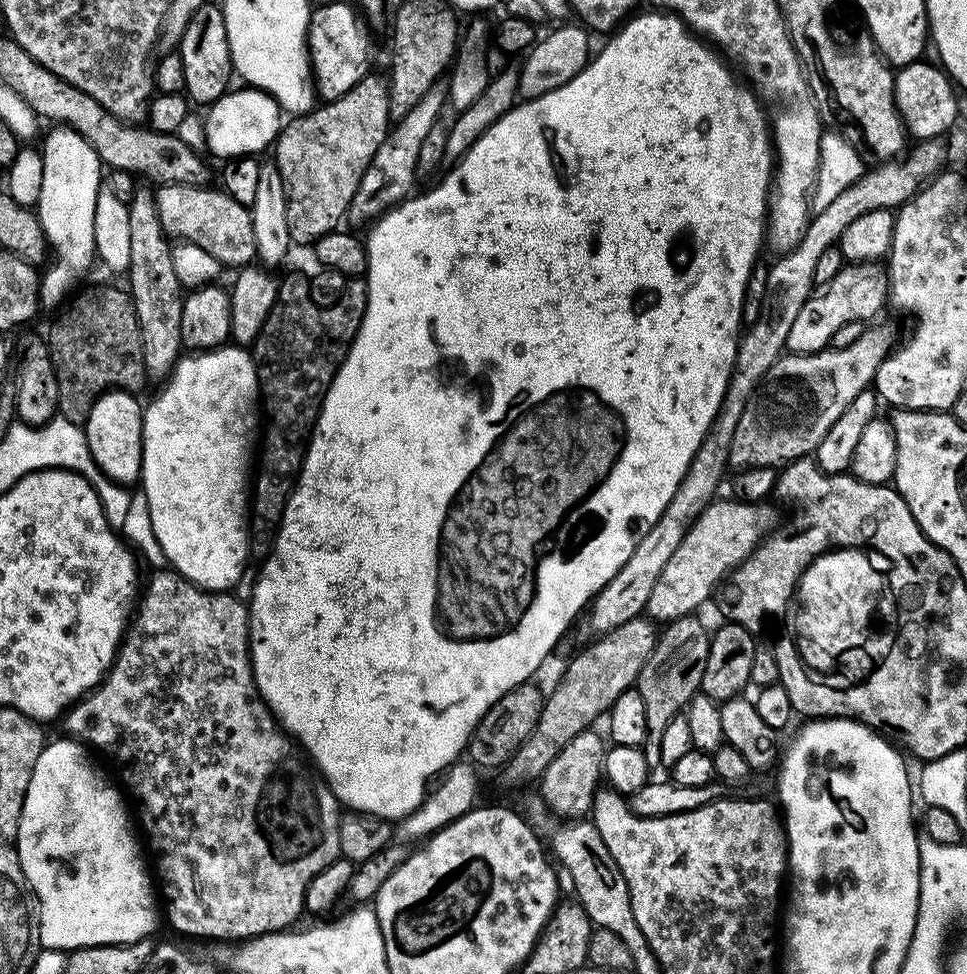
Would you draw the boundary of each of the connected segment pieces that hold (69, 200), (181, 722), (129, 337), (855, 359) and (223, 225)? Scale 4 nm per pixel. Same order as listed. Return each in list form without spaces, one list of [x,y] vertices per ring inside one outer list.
[[[53,128],[56,129],[44,140],[44,162],[34,149],[28,148],[32,146],[19,149],[8,167],[6,185],[9,196],[24,207],[33,207],[40,198],[40,225],[51,255],[52,252],[56,255],[56,264],[49,263],[40,277],[38,304],[41,309],[59,309],[69,299],[68,291],[87,274],[88,267],[97,259],[94,212],[95,200],[102,187],[102,161],[90,142],[73,128]]]
[[[175,570],[167,571],[154,573],[149,578],[148,585],[145,588],[143,585],[134,619],[107,676],[95,690],[68,709],[62,723],[68,727],[69,737],[88,736],[87,743],[93,749],[96,747],[98,751],[105,752],[116,763],[116,768],[120,771],[119,783],[128,784],[133,798],[140,803],[138,824],[139,827],[140,824],[144,827],[144,832],[148,835],[146,848],[150,853],[159,887],[160,884],[164,887],[162,900],[163,903],[164,900],[168,903],[168,920],[178,931],[185,932],[188,936],[209,936],[212,940],[232,940],[231,942],[243,942],[254,936],[265,936],[267,932],[282,932],[291,929],[300,912],[305,911],[304,899],[312,879],[322,870],[326,870],[326,866],[341,859],[338,826],[342,808],[324,777],[309,763],[300,745],[280,727],[256,689],[248,642],[248,604],[232,596],[236,594],[231,591],[210,592],[185,580]]]
[[[121,288],[86,289],[59,313],[46,335],[58,378],[58,412],[75,424],[83,425],[102,393],[119,390],[136,394],[146,384],[138,318],[131,295]]]
[[[880,324],[877,328],[871,327],[865,327],[864,333],[858,338],[858,342],[852,342],[850,346],[845,348],[829,346],[822,352],[806,354],[805,356],[781,355],[772,368],[773,370],[782,370],[784,374],[794,370],[796,362],[804,362],[806,372],[810,372],[814,368],[832,368],[832,374],[834,374],[834,400],[826,408],[826,412],[814,422],[814,426],[810,426],[806,432],[780,432],[780,434],[758,434],[756,436],[754,424],[750,420],[737,422],[732,447],[728,450],[728,464],[736,470],[757,468],[758,466],[779,469],[792,460],[797,460],[803,456],[812,456],[818,442],[822,442],[822,438],[826,438],[826,430],[830,430],[830,426],[834,426],[834,422],[838,422],[838,417],[847,410],[850,402],[854,402],[854,398],[858,398],[858,394],[865,392],[869,385],[875,381],[878,366],[882,366],[884,359],[894,350],[894,345],[897,343],[895,330],[888,324]]]
[[[165,184],[155,189],[157,217],[163,231],[177,241],[202,246],[222,266],[248,266],[257,259],[254,226],[245,222],[241,205],[233,204],[223,191],[211,192],[211,187],[194,184]]]

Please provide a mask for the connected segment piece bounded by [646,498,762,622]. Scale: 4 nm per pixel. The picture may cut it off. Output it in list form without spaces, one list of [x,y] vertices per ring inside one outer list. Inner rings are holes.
[[[717,499],[709,504],[707,510],[692,523],[691,530],[686,538],[682,538],[678,550],[674,550],[670,562],[666,562],[666,570],[662,570],[658,582],[654,582],[654,590],[650,590],[648,599],[646,612],[653,621],[671,622],[693,615],[699,604],[717,591],[718,585],[732,569],[737,568],[761,543],[760,512],[756,509],[759,507],[752,502],[731,499]]]

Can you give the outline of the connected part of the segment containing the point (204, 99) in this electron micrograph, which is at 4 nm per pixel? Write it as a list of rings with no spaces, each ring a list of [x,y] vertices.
[[[207,2],[190,18],[178,47],[182,70],[186,70],[184,92],[193,105],[211,106],[229,91],[228,79],[233,79],[232,55],[226,34],[224,10],[219,3]]]

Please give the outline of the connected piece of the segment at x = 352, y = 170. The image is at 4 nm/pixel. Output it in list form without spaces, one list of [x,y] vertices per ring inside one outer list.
[[[375,74],[366,75],[346,94],[321,105],[321,108],[320,105],[313,107],[312,111],[289,119],[281,127],[274,143],[274,151],[276,150],[274,161],[284,182],[286,222],[289,224],[288,234],[293,245],[315,245],[318,238],[333,231],[339,225],[336,223],[347,217],[348,208],[355,191],[358,190],[360,179],[370,166],[375,151],[390,131],[388,80],[385,77]]]

